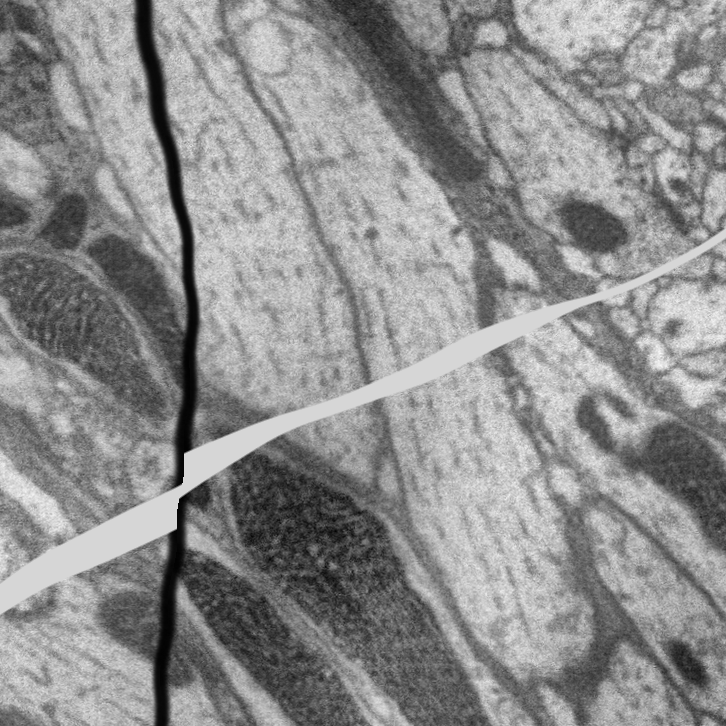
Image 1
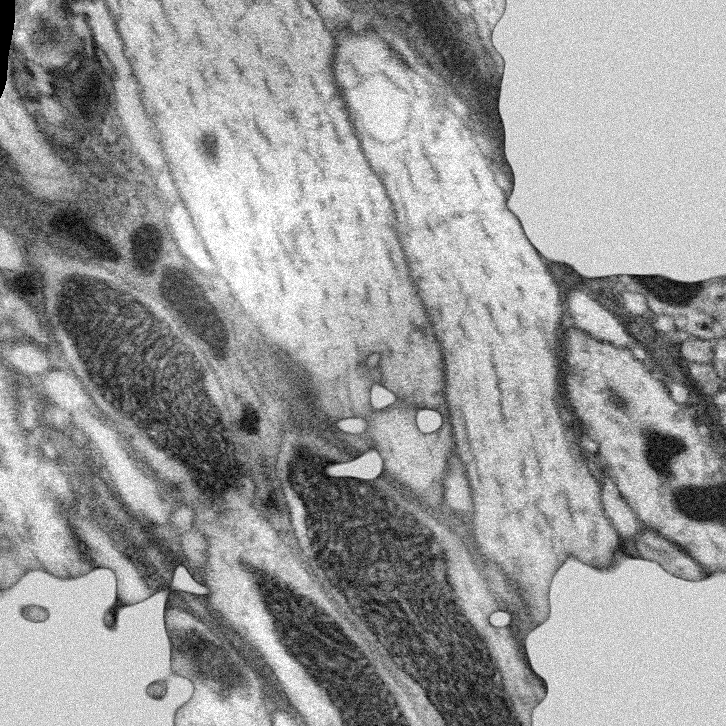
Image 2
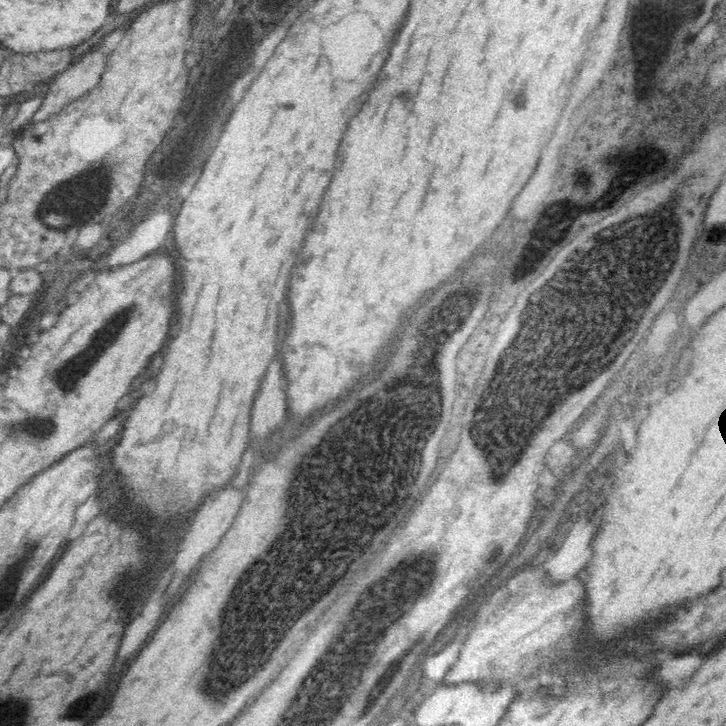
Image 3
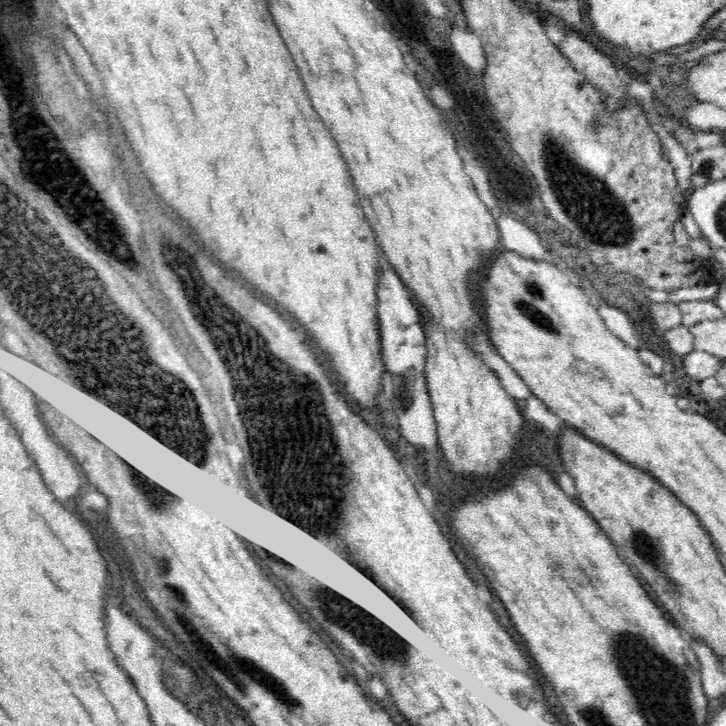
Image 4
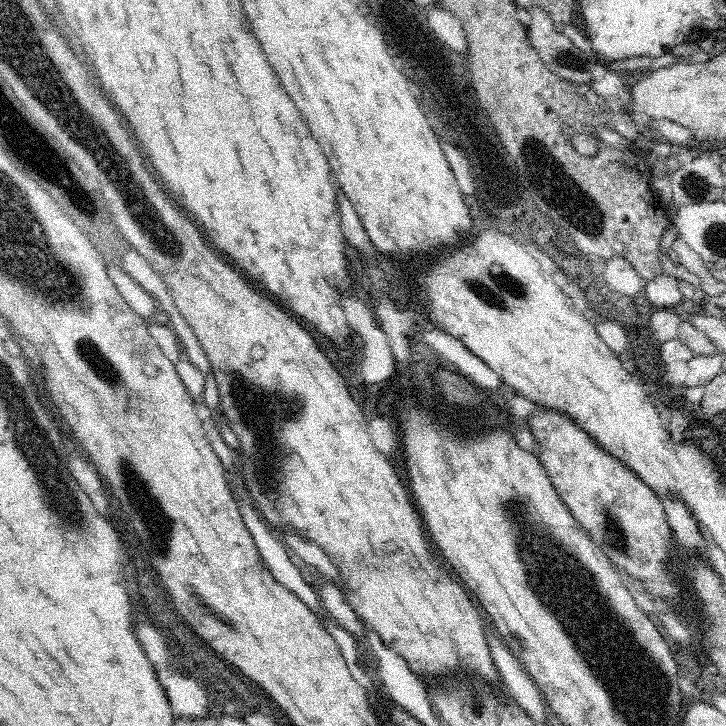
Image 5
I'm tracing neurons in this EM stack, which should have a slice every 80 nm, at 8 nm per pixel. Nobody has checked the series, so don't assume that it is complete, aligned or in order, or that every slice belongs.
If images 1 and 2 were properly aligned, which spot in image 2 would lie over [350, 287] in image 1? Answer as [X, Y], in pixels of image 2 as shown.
[442, 345]

